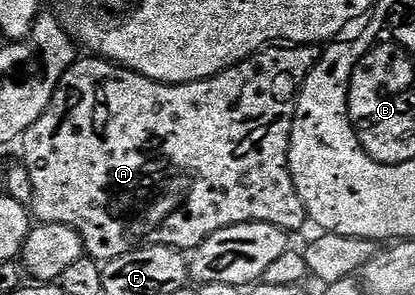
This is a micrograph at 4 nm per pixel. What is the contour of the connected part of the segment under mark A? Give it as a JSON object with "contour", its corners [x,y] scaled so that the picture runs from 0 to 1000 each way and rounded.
{"contour":[[[641,156],[586,210],[537,237],[525,258],[448,285],[388,285],[313,231],[296,231],[251,197],[214,197],[169,214],[137,281],[133,319],[104,386],[63,441],[46,478],[60,512],[55,553],[75,590],[82,671],[75,719],[101,759],[171,766],[200,807],[205,864],[236,888],[287,875],[328,841],[359,827],[407,827],[417,841],[463,847],[477,841],[518,780],[576,766],[595,753],[643,753],[687,786],[716,793],[737,746],[735,702],[711,644],[696,586],[696,458],[706,437],[706,393],[716,380],[716,322],[725,312],[740,251],[771,197],[776,166],[764,156]]]}

